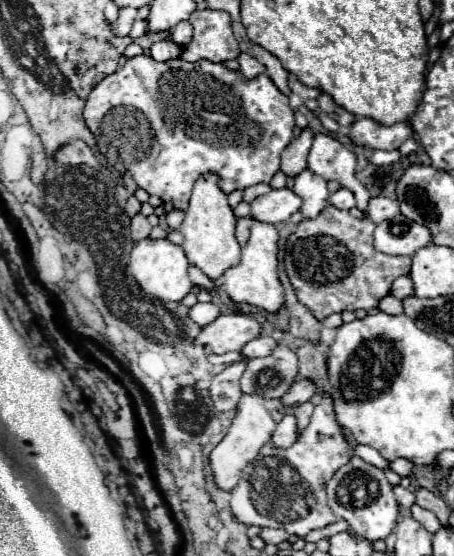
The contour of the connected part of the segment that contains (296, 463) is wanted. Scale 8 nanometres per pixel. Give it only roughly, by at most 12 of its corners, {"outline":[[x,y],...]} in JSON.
{"outline":[[331,397],[291,447],[265,445],[231,493],[247,527],[305,537],[335,517],[351,459]]}

